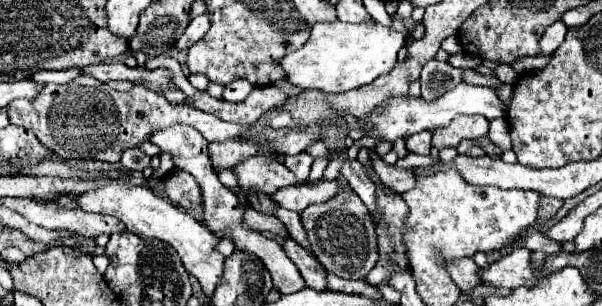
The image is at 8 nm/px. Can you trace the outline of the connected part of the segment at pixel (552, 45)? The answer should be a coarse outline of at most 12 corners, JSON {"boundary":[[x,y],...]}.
{"boundary":[[553,23],[541,37],[541,53],[551,55],[565,39],[567,27]]}

